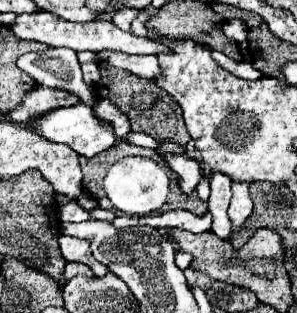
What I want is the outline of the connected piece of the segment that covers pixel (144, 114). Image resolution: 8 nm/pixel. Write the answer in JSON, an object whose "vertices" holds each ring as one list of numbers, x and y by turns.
{"vertices":[[98,64,100,68,100,80,94,84,94,92,98,100,108,98,120,112,124,112,132,124,134,132,144,132,148,136,152,136,156,142,174,142,174,144,188,144,190,142,190,134,184,126,182,114,180,114,180,106,176,106,176,102,172,102,172,98,168,98,168,94,164,94,164,90,160,90,152,80,134,76,126,70,114,68,106,64]]}

